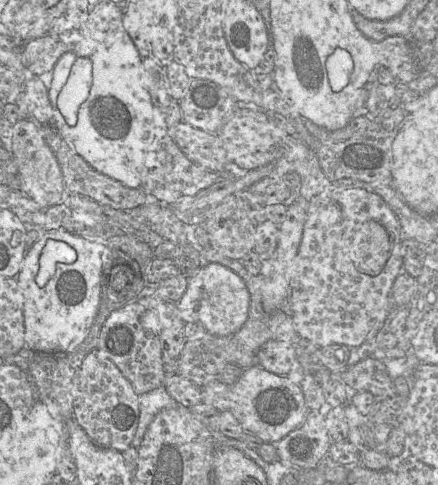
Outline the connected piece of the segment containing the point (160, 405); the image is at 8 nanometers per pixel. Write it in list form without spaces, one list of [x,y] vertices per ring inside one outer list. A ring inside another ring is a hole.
[[[164,385],[139,395],[139,422],[131,445],[138,449],[154,417],[165,408],[177,406],[183,405],[179,405],[177,401],[172,398]]]

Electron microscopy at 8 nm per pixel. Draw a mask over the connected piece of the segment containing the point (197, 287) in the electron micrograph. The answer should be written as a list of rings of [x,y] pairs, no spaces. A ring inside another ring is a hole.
[[[204,263],[188,278],[187,289],[176,306],[184,322],[201,323],[212,335],[229,336],[237,332],[246,322],[250,294],[245,282],[236,272],[220,263]]]

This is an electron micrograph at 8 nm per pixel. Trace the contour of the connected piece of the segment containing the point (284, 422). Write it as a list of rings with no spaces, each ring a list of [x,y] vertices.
[[[258,364],[244,369],[240,378],[230,386],[230,400],[230,411],[244,431],[272,444],[299,427],[310,410],[299,384],[287,376],[271,373]]]

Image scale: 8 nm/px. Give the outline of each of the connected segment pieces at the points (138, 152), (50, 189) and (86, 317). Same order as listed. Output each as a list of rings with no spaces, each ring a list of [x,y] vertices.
[[[116,30],[107,36],[89,57],[92,63],[89,96],[79,108],[76,125],[69,126],[57,106],[57,99],[76,58],[75,53],[68,51],[53,67],[51,86],[48,89],[52,125],[68,146],[93,169],[127,187],[142,187],[145,157],[158,147],[169,128],[164,112],[152,103],[145,84],[143,58],[124,30]]]
[[[19,120],[12,126],[11,153],[21,178],[21,190],[41,208],[62,202],[66,196],[60,166],[45,142],[42,126],[34,120]]]
[[[47,229],[47,232],[43,232],[39,240],[31,247],[28,247],[20,273],[15,277],[23,295],[24,338],[26,347],[37,353],[64,354],[79,345],[89,333],[99,312],[101,305],[101,289],[103,287],[103,274],[106,273],[106,269],[111,264],[110,249],[103,243],[97,243],[95,240],[82,237],[74,232],[66,231],[64,229]]]

